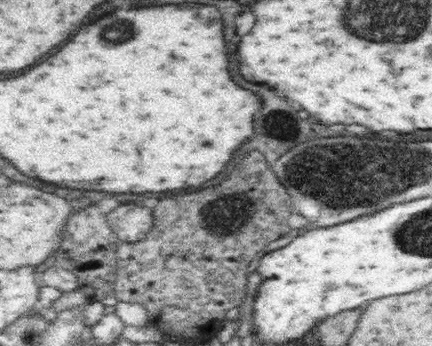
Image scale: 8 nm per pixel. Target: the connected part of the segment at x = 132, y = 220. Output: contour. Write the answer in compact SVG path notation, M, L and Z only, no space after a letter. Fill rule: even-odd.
M129 204L109 214L110 226L121 242L141 241L153 230L155 216L151 208Z

